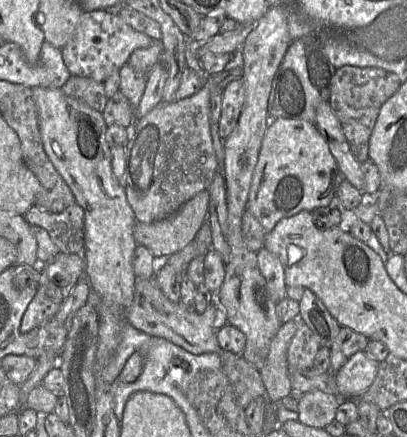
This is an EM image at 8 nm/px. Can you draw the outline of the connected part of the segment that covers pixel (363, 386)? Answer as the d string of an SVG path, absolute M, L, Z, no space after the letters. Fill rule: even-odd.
M359 351L334 374L339 394L344 399L359 397L373 383L379 362L367 351Z

